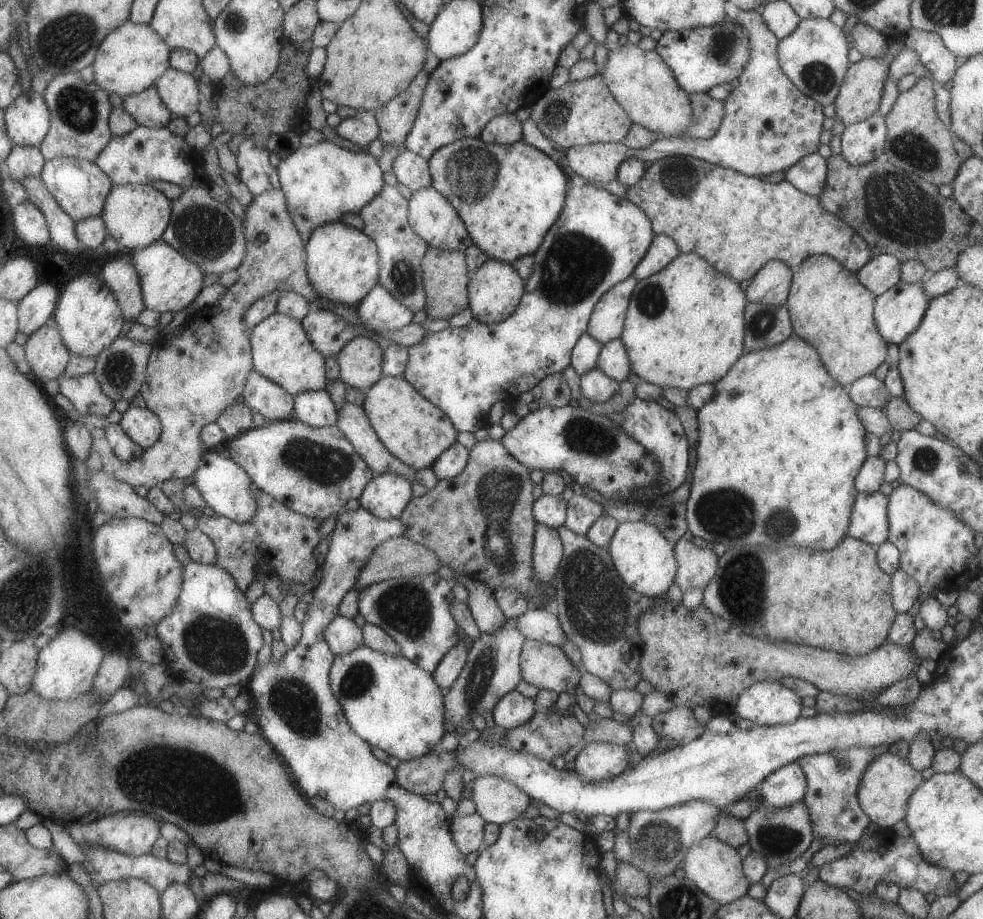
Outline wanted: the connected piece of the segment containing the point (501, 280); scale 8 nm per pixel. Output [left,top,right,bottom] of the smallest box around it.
[468,259,524,325]

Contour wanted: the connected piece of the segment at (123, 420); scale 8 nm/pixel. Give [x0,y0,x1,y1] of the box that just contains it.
[118,406,162,449]

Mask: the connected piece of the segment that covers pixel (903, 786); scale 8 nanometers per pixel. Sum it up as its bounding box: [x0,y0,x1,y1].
[857,751,923,828]

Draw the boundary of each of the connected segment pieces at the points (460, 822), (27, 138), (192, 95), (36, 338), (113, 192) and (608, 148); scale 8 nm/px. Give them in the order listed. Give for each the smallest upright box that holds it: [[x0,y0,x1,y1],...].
[[449,812,484,856],[6,90,52,147],[153,67,199,118],[25,319,72,380],[100,184,171,253],[565,143,641,182]]

